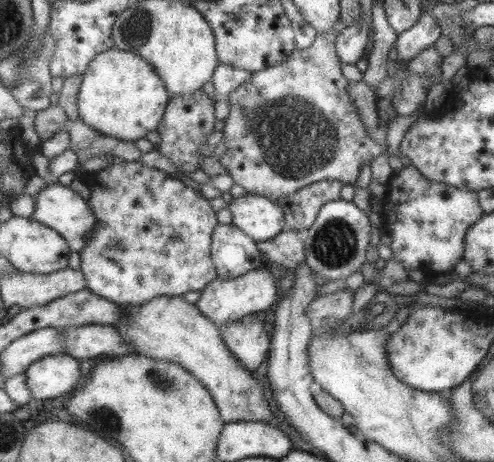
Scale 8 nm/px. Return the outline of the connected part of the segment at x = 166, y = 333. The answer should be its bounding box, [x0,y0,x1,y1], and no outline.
[113,295,277,427]

